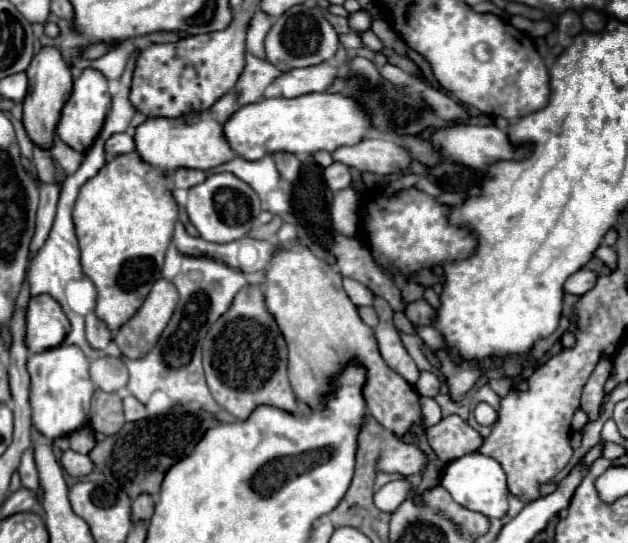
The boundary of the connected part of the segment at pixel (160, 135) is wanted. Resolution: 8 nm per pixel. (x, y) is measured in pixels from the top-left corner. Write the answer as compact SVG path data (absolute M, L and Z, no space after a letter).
M226 94L220 98L212 108L188 114L184 118L148 118L144 124L140 124L134 130L134 142L136 142L136 154L150 166L160 168L164 174L172 174L178 168L196 168L196 170L210 170L224 162L230 162L234 158L224 132L222 124L230 118L234 112L236 94Z

